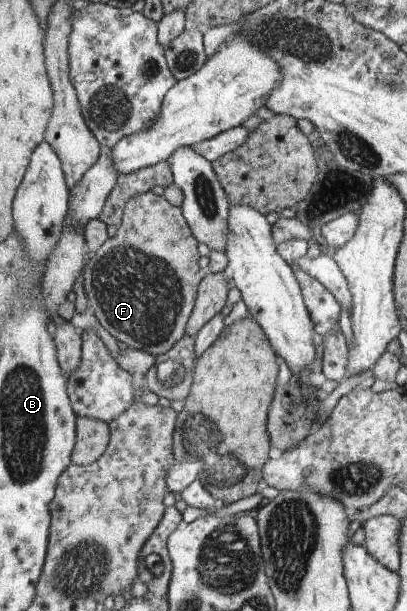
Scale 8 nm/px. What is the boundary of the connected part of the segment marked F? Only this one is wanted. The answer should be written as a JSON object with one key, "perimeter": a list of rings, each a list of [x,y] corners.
{"perimeter":[[[151,192],[136,195],[127,202],[123,221],[117,228],[116,234],[110,237],[86,262],[86,267],[83,271],[83,286],[89,303],[89,311],[94,313],[100,325],[110,335],[114,336],[118,341],[125,343],[125,345],[147,351],[154,356],[161,355],[161,353],[166,354],[186,334],[187,325],[190,322],[190,317],[194,313],[194,307],[199,298],[199,288],[203,283],[203,279],[210,273],[209,268],[202,269],[199,267],[199,257],[201,257],[199,255],[199,241],[195,237],[190,224],[185,219],[182,206],[173,206],[165,197]]]}

